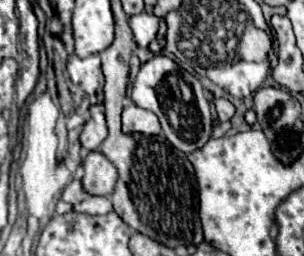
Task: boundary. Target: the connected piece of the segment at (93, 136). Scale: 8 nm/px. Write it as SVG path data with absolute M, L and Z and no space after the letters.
M92 113L92 117L86 121L84 131L80 135L80 143L84 149L88 151L98 151L100 143L106 139L108 129L106 129L106 121L104 121L104 113Z

